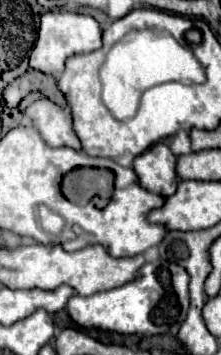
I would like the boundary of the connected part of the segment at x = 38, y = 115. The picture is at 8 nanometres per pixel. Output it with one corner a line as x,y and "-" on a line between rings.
41,98
37,102
33,102
27,110
25,116
31,120
31,124
39,130
41,138
49,144
49,146
67,146
73,150
81,150
81,142
77,138
77,134
73,132
71,126
71,114
63,108
59,108
57,104
53,104
47,98

